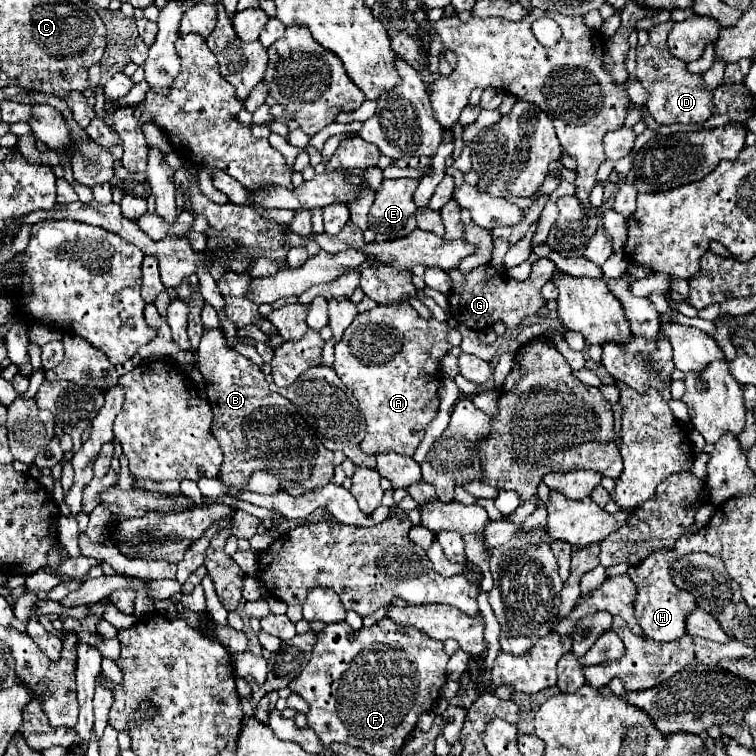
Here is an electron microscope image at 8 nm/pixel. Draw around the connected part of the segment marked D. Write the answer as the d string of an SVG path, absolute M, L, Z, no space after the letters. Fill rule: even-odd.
M667 21L655 25L649 31L649 43L637 49L637 79L647 89L649 101L647 109L661 125L673 123L695 123L701 125L713 115L713 91L705 87L703 75L695 75L687 71L687 63L673 57L667 45L667 37L673 29L675 21Z

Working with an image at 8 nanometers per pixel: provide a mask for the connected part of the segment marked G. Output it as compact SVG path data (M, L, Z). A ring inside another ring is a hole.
M539 259L533 265L533 271L526 281L517 281L508 275L499 275L499 271L493 269L491 265L481 265L467 275L461 275L457 269L451 269L447 273L453 281L453 289L449 293L449 305L453 317L459 323L471 327L473 331L479 331L495 325L497 321L505 321L509 329L515 329L521 321L533 317L545 305L541 287L555 273L555 263L551 259Z

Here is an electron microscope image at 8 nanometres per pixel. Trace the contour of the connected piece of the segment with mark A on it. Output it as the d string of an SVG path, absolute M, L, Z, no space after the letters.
M393 303L393 305L377 305L373 307L371 311L367 313L361 313L355 317L355 321L351 323L351 329L347 329L347 333L343 333L343 341L339 341L335 345L335 363L333 363L333 369L337 371L337 375L341 377L343 385L357 397L357 403L359 403L359 409L365 417L365 439L361 441L361 451L363 453L369 453L369 455L379 455L379 453L389 453L389 451L395 451L399 455L405 455L405 457L411 457L415 453L415 449L419 447L423 435L425 435L425 427L437 417L437 411L439 411L439 395L437 395L437 389L441 385L441 359L449 353L449 349L453 347L449 341L447 341L447 335L449 335L449 325L445 321L437 321L437 319L423 319L409 303Z

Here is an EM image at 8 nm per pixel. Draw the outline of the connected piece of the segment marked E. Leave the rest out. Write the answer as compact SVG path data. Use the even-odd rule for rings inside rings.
M385 179L379 193L375 193L371 205L371 231L379 243L407 237L417 229L417 207L413 203L417 185L417 179Z

